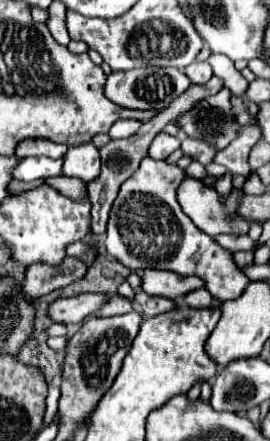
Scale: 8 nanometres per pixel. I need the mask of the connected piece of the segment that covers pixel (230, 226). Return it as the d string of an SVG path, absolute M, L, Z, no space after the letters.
M185 179L177 191L177 199L183 207L183 211L189 215L189 219L207 235L217 237L217 235L247 235L249 231L249 221L243 219L237 209L241 203L241 197L245 195L243 189L231 189L231 193L221 199L221 195L217 193L215 187L207 187L203 181L199 179Z

